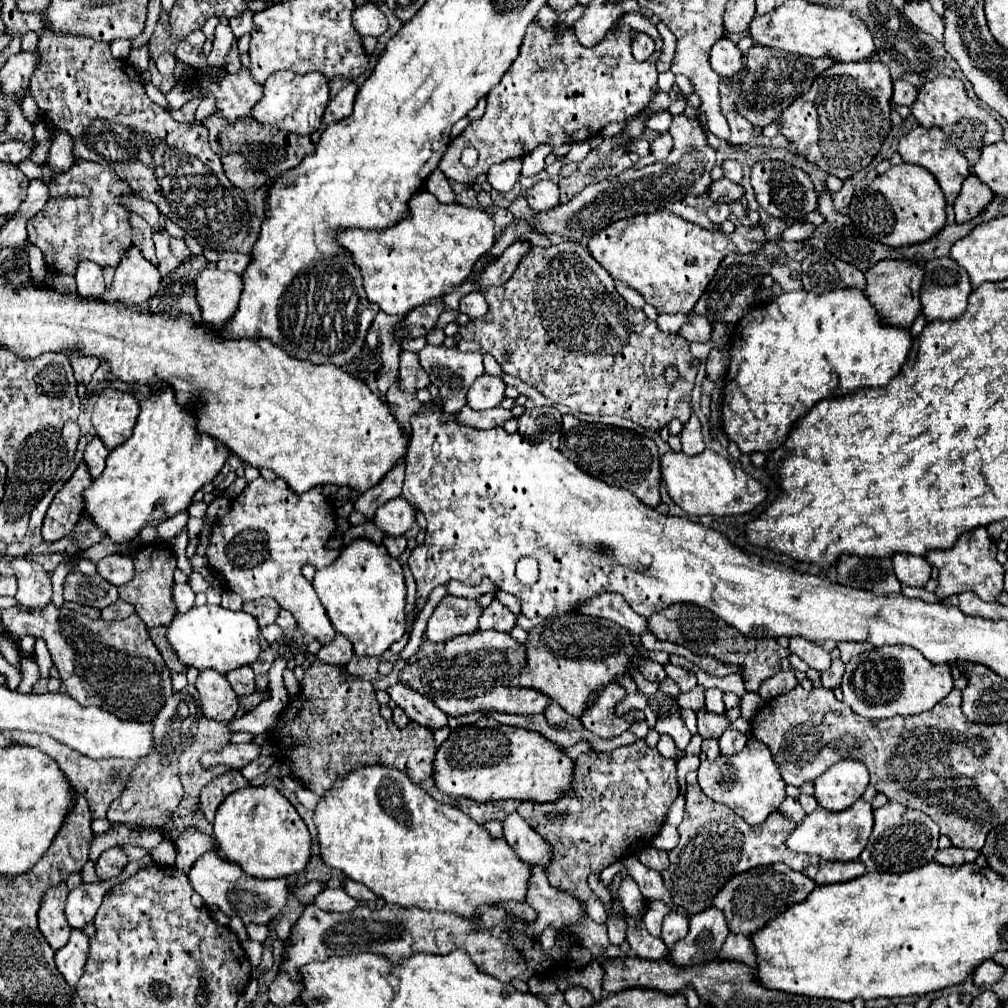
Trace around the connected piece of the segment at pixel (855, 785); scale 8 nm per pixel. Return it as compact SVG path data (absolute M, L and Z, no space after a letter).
M841 760L815 780L815 798L821 808L841 812L861 798L867 784L869 772L865 764L857 760Z

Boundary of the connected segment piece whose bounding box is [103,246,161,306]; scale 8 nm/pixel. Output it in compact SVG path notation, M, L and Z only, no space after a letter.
M131 246L123 260L119 260L115 268L113 286L109 292L103 294L103 298L107 302L121 300L129 306L145 304L153 296L153 292L157 292L159 282L161 276L157 268L141 256L139 248Z

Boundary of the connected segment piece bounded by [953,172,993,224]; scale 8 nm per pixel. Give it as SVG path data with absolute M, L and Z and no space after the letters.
M969 172L961 194L955 200L955 222L963 224L971 218L975 218L993 198L993 192L987 184L983 184L981 180L977 180L975 172Z

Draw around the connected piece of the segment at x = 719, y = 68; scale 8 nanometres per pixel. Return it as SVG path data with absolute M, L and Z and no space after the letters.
M721 38L711 48L711 66L719 76L731 76L741 70L743 56L737 48L737 44L729 38Z

